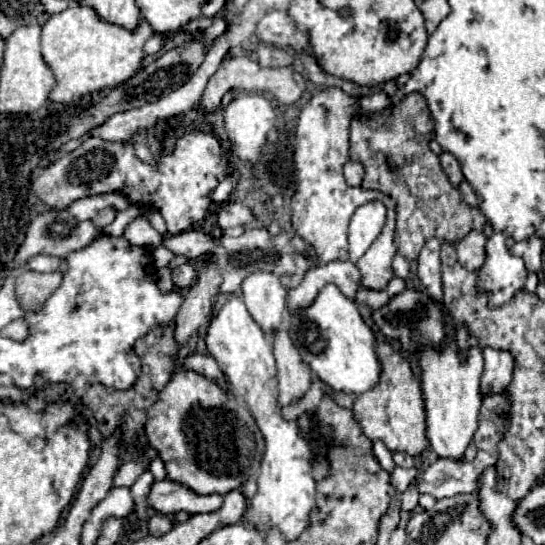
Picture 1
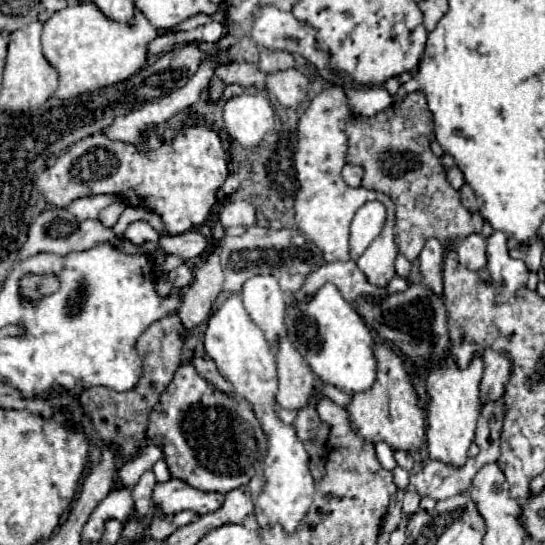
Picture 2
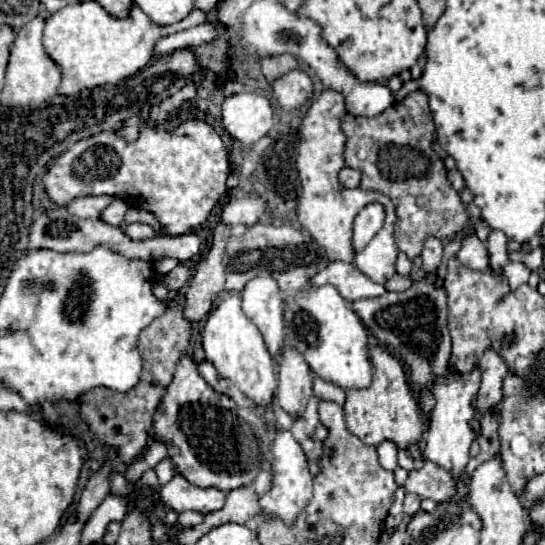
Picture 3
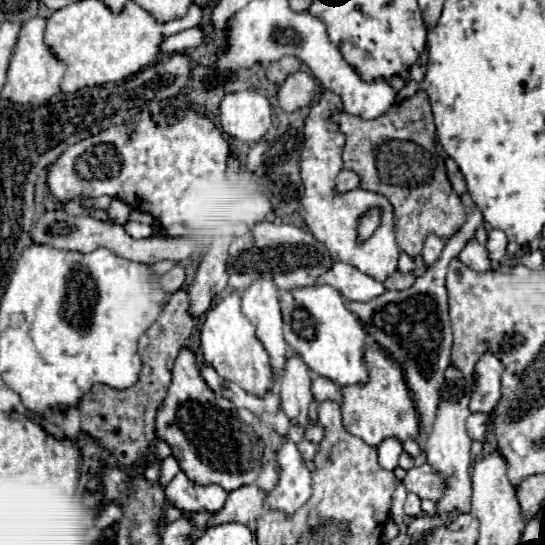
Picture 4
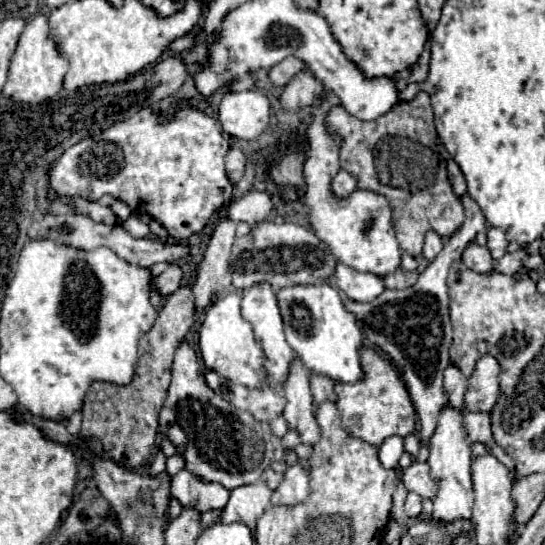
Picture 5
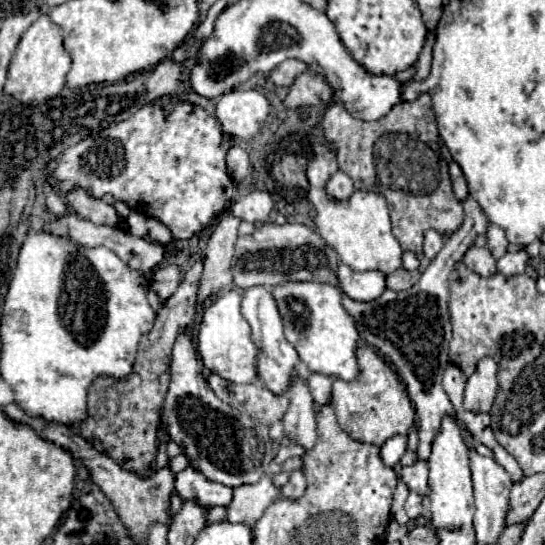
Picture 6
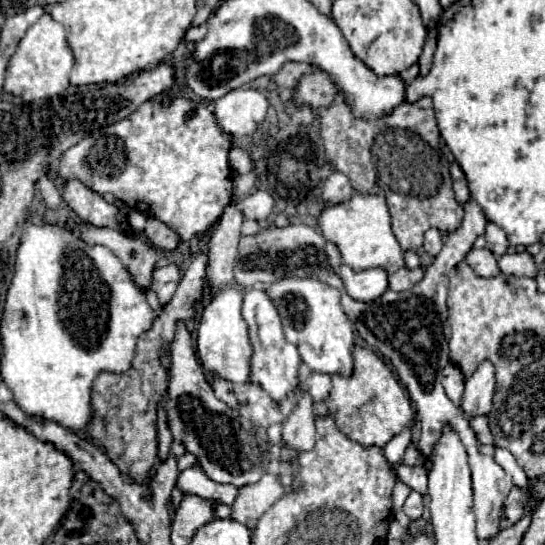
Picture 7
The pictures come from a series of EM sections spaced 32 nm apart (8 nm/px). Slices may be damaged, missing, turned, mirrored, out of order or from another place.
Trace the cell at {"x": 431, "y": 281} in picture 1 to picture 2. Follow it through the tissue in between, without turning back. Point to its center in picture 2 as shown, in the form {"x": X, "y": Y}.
{"x": 431, "y": 260}

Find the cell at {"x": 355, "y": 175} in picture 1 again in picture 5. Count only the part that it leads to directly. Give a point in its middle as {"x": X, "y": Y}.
{"x": 343, "y": 184}

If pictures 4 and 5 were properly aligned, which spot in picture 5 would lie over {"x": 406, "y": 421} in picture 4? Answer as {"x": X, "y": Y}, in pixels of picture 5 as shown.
{"x": 406, "y": 421}

